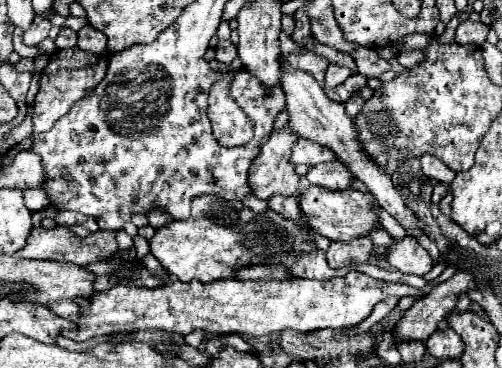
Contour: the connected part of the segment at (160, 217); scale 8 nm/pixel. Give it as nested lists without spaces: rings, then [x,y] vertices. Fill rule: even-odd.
[[[150,210],[146,216],[148,216],[148,220],[150,220],[150,226],[152,226],[152,228],[166,226],[166,224],[172,220],[172,216],[170,216],[168,212],[164,212],[164,210]]]

